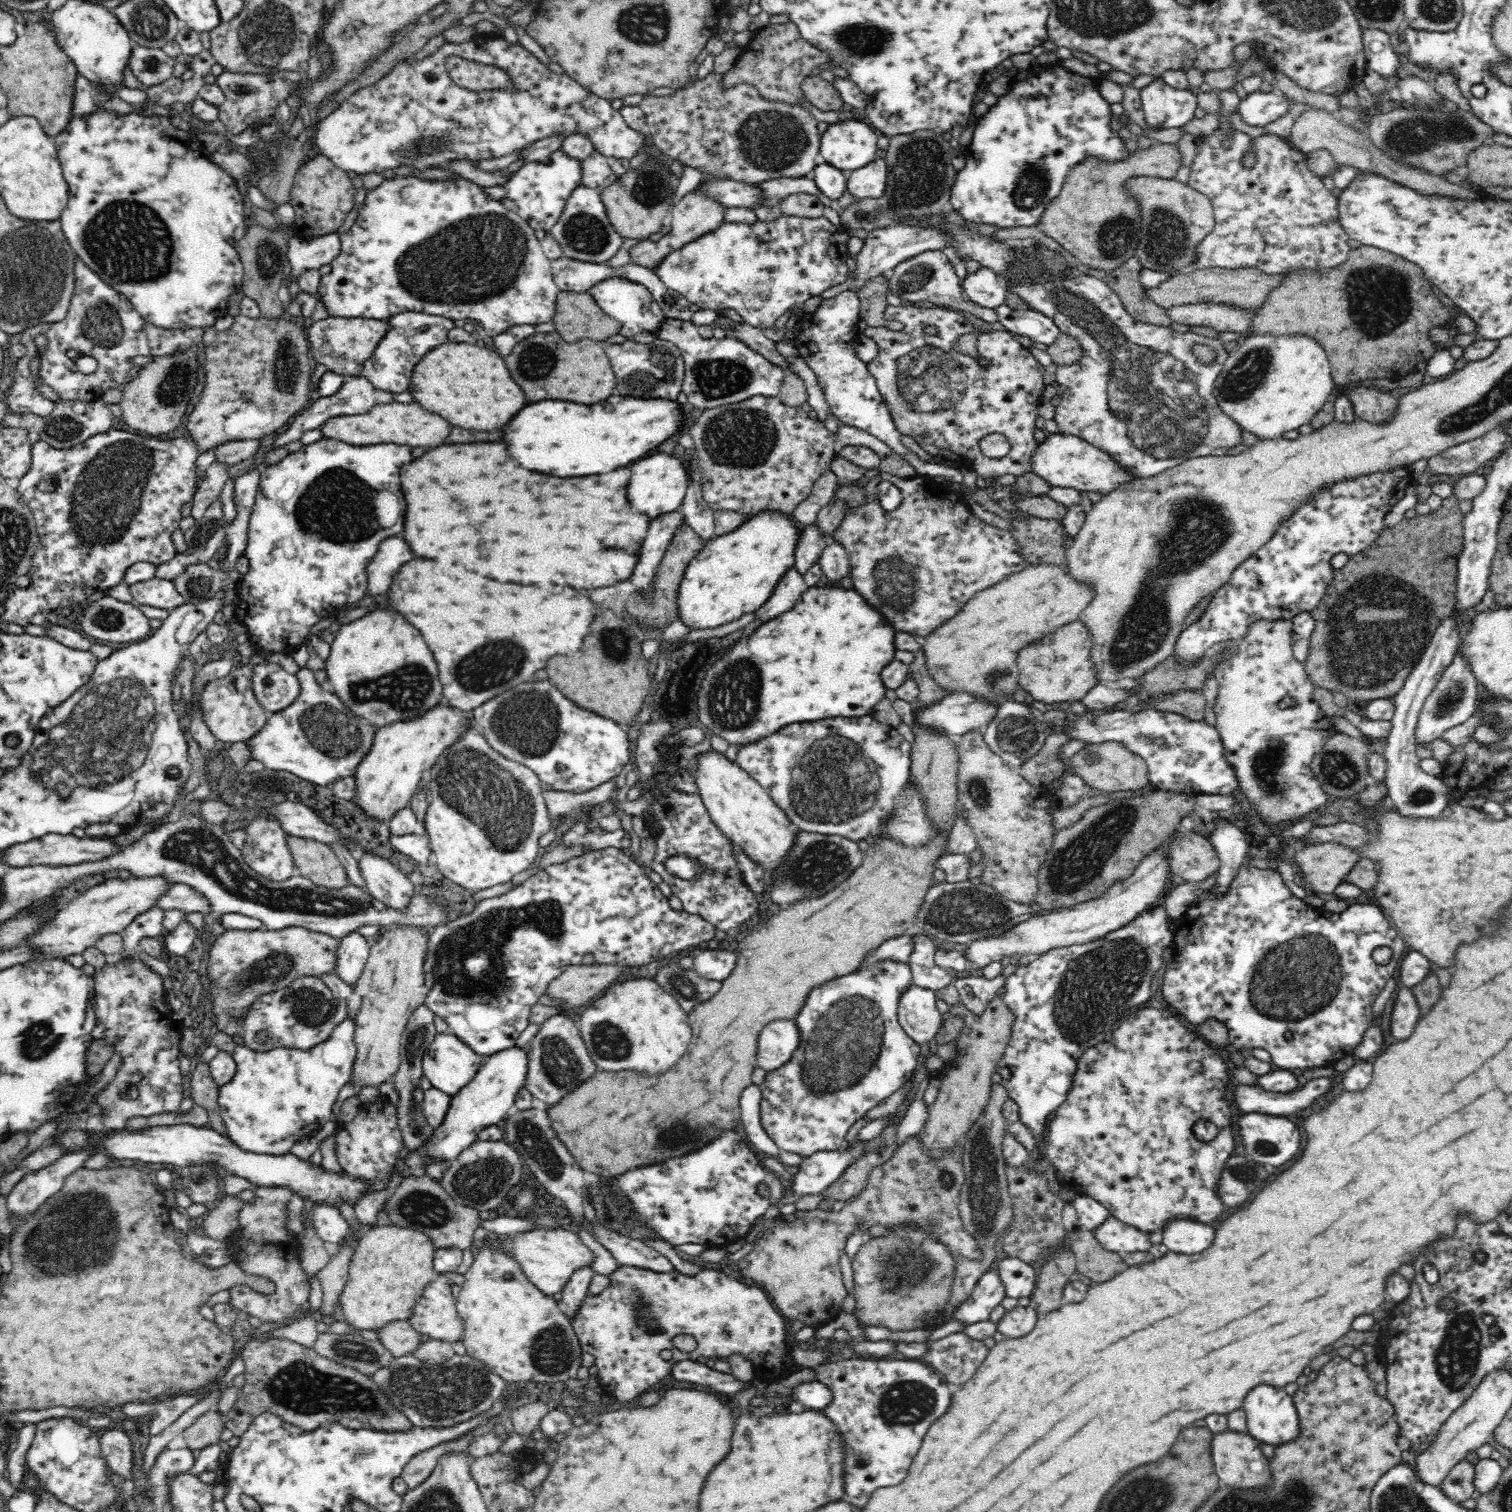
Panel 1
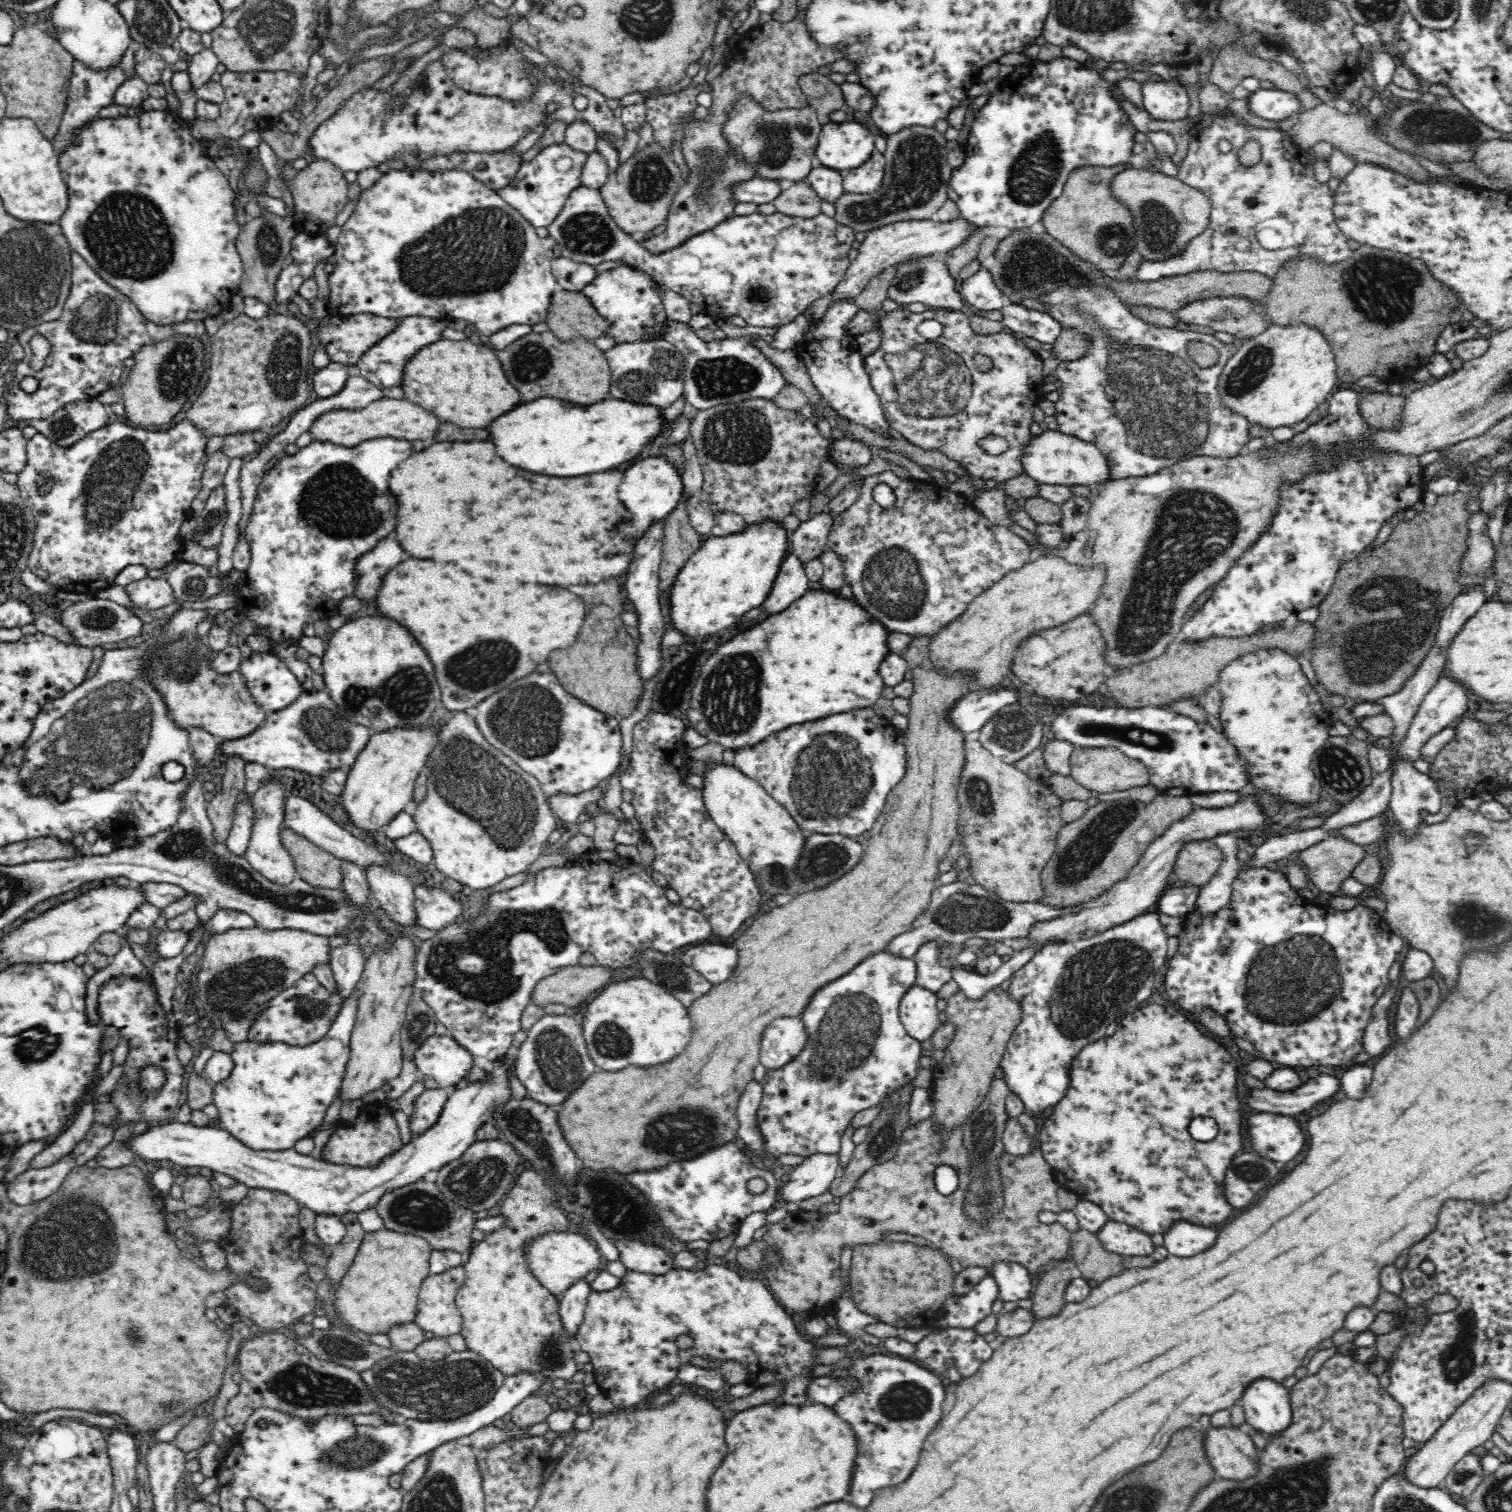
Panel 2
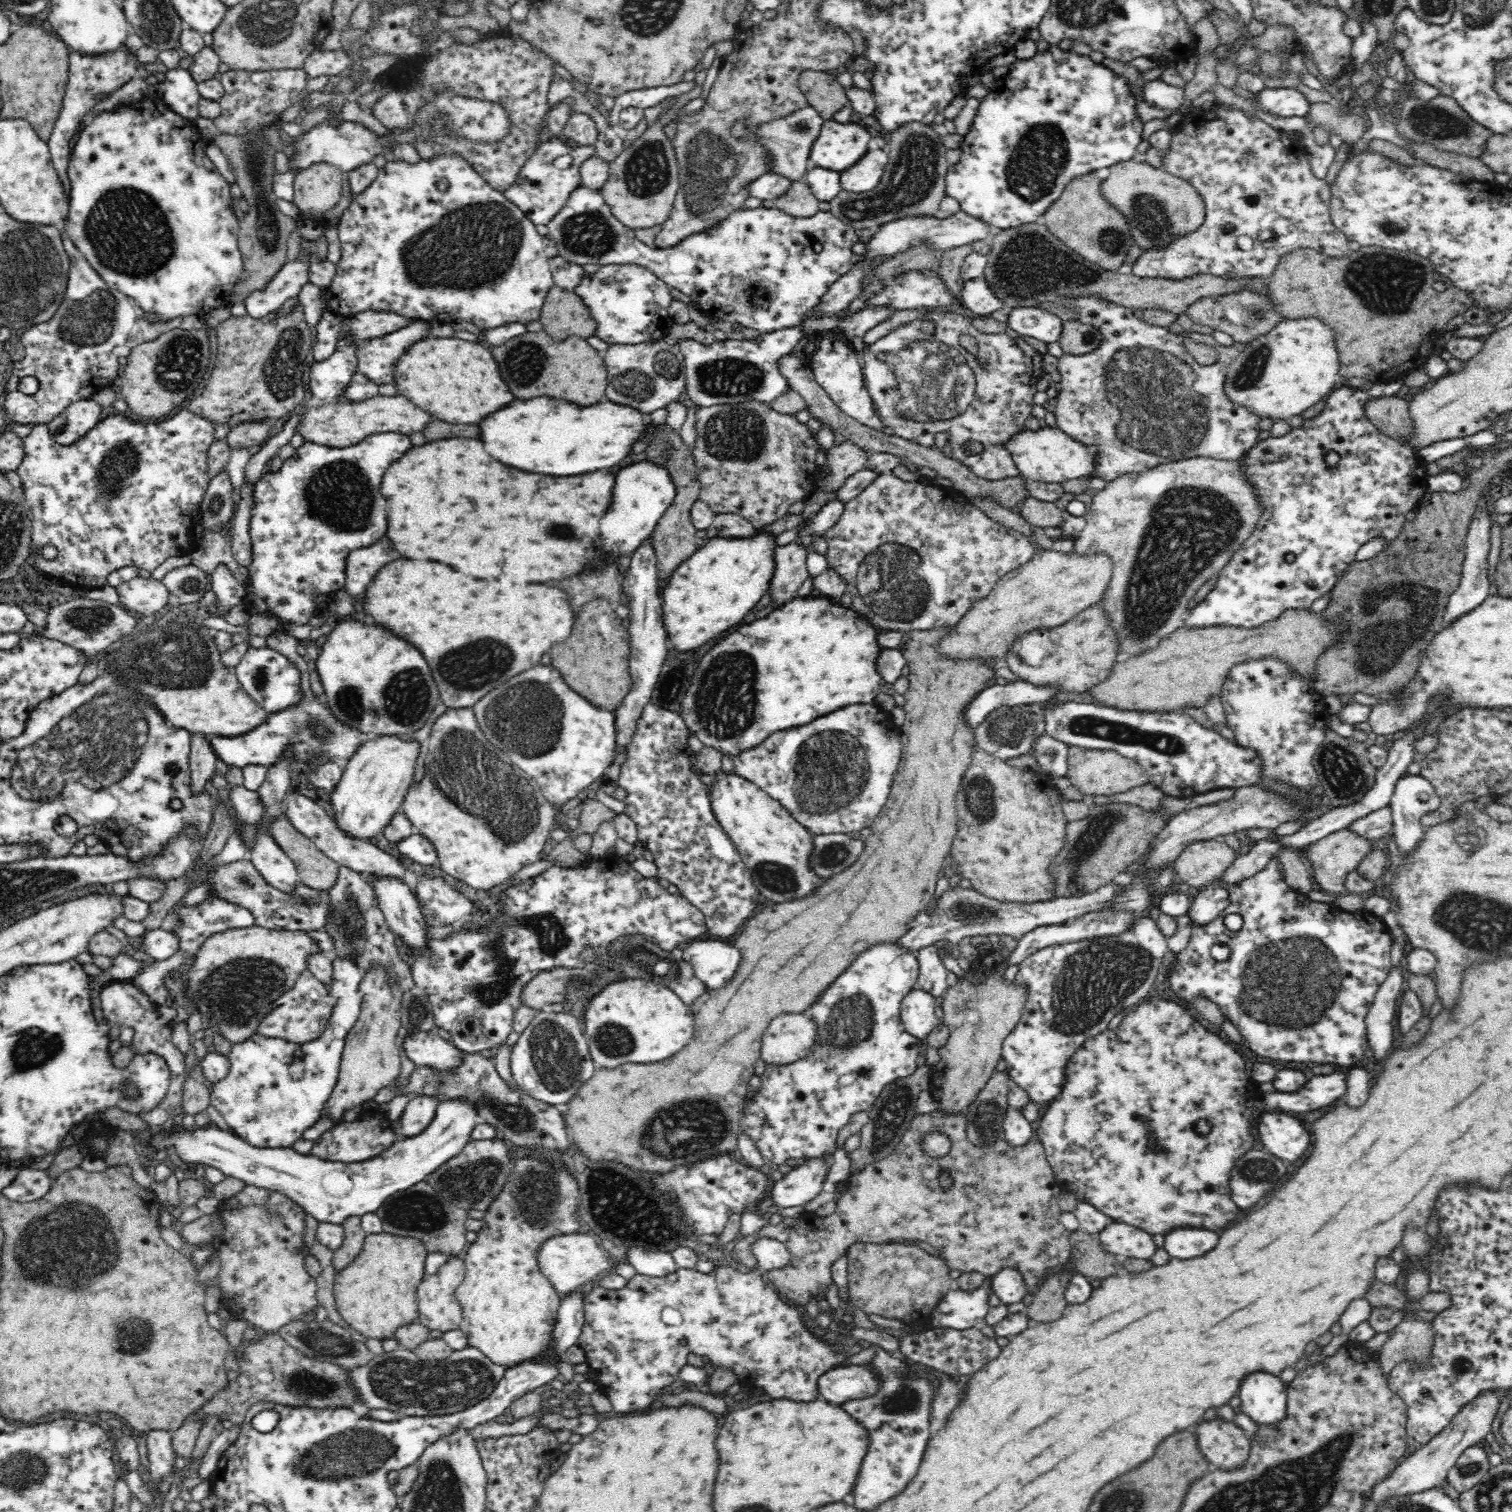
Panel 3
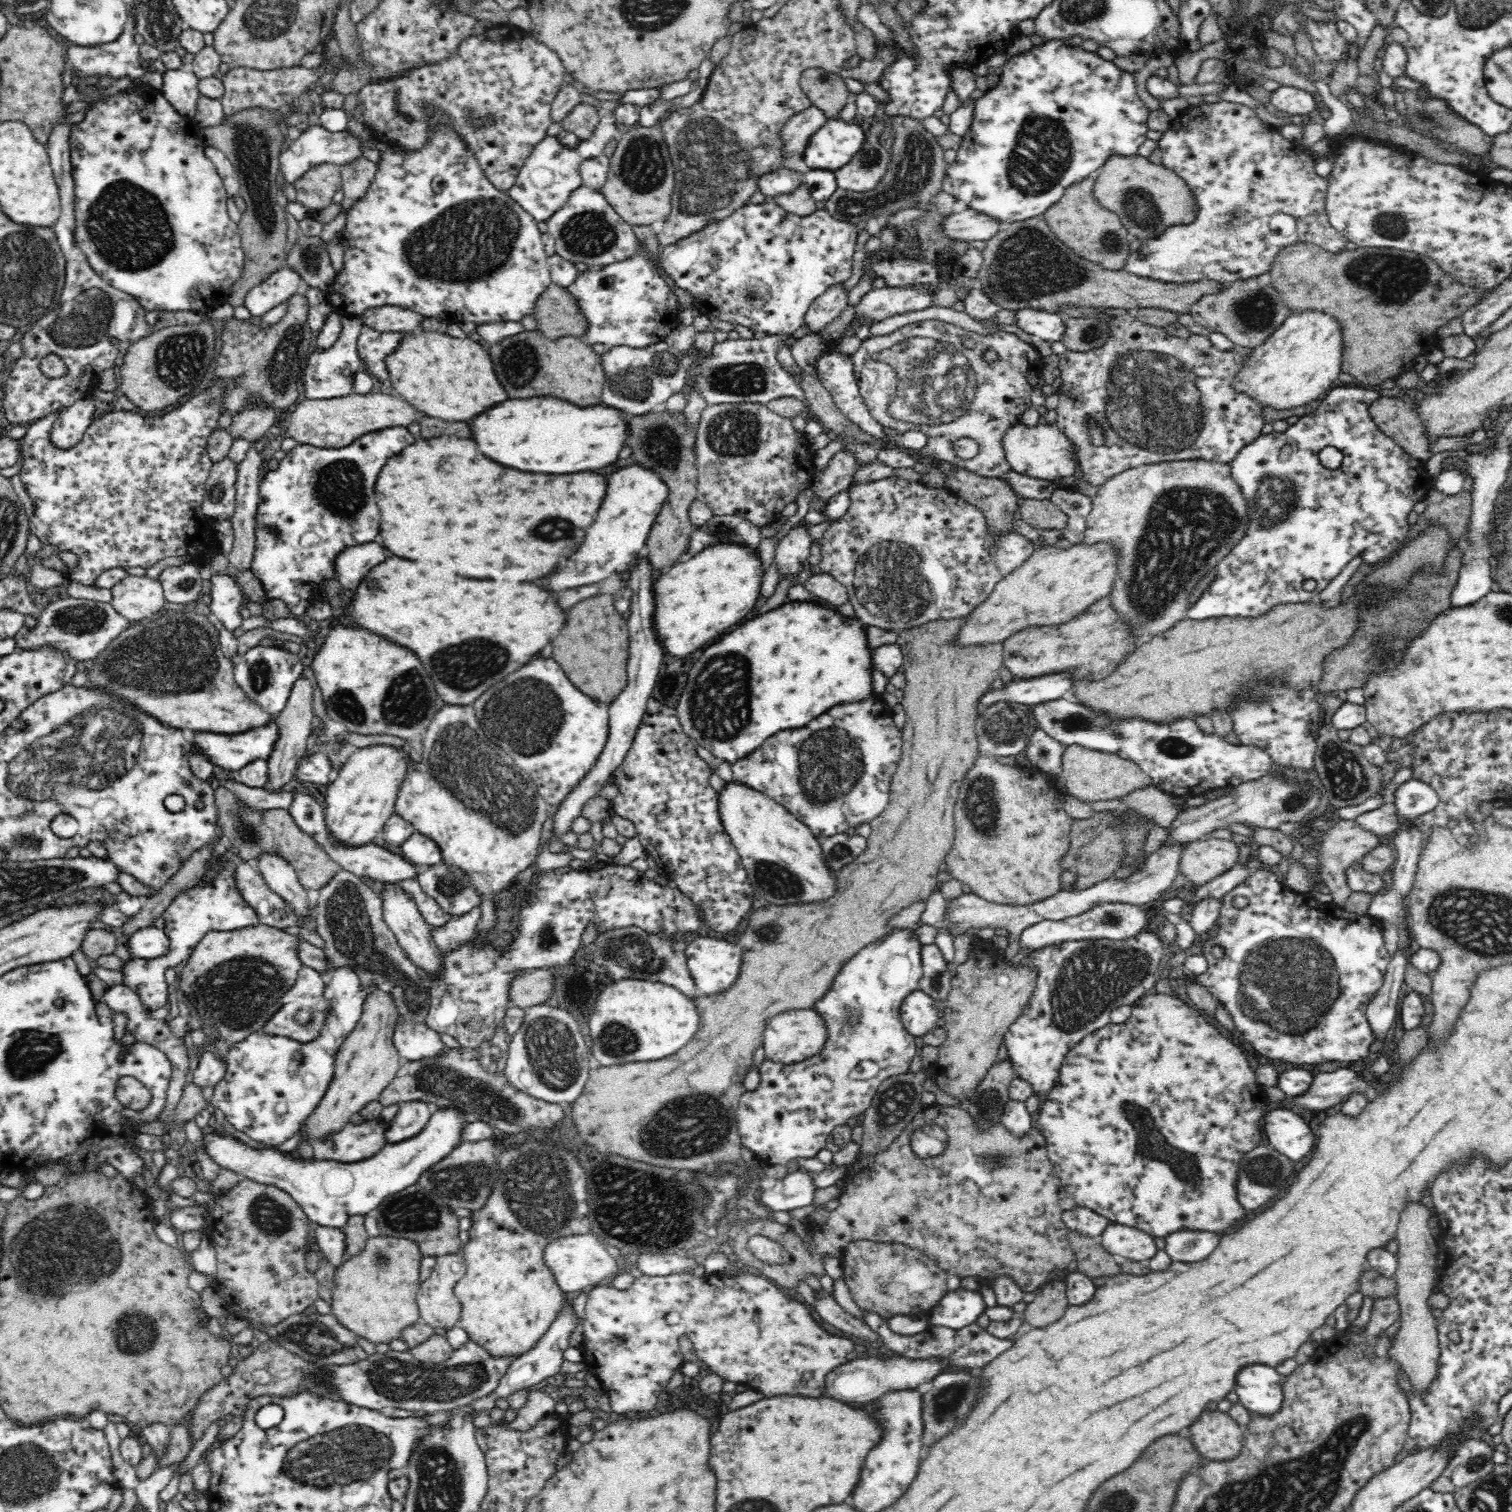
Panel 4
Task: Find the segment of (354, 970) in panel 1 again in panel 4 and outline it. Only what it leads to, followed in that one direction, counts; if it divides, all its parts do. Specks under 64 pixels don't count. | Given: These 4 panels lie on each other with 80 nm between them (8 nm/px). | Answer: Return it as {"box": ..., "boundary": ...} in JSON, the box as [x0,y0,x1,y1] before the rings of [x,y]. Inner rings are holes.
{"box":[209,967,368,1147],"boundary":[[[339,967],[330,972],[325,985],[325,997],[330,999],[322,1032],[313,1041],[301,1043],[286,1037],[270,1036],[262,1032],[229,1045],[227,1069],[214,1090],[209,1093],[209,1103],[224,1114],[225,1119],[254,1142],[268,1147],[277,1147],[300,1132],[305,1120],[314,1114],[318,1103],[325,1097],[334,1078],[338,1049],[350,1032],[358,1025],[368,990],[361,985],[358,974],[350,967]]]}

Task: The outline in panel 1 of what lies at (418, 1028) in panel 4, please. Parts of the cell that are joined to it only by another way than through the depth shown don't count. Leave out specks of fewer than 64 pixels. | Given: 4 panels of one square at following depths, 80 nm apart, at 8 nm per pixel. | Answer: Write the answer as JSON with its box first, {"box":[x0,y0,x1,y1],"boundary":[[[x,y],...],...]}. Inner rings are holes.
{"box":[423,1032,483,1096],"boundary":[[[451,1032],[437,1034],[430,1042],[429,1050],[423,1058],[423,1076],[428,1077],[432,1087],[454,1096],[470,1082],[482,1066],[483,1055],[474,1052],[462,1039]]]}

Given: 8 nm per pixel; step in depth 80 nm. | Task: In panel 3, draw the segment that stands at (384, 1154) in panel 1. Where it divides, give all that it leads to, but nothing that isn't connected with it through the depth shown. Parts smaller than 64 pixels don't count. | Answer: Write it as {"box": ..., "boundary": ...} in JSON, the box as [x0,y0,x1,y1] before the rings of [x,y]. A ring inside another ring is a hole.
{"box":[312,1108,400,1162],"boundary":[[[373,1108],[360,1115],[356,1121],[341,1121],[332,1129],[324,1132],[314,1141],[312,1155],[332,1162],[364,1162],[376,1158],[381,1152],[388,1150],[400,1140],[395,1133],[393,1122],[382,1109]]]}

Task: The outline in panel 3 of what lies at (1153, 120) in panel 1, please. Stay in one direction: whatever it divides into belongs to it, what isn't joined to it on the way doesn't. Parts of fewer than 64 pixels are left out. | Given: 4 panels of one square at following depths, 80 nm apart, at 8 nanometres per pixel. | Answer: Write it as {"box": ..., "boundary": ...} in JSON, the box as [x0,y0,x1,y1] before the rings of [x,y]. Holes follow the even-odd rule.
{"box":[1142,79,1186,113],"boundary":[[[1160,79],[1142,84],[1142,96],[1149,106],[1176,113],[1186,103],[1185,88],[1176,87]]]}

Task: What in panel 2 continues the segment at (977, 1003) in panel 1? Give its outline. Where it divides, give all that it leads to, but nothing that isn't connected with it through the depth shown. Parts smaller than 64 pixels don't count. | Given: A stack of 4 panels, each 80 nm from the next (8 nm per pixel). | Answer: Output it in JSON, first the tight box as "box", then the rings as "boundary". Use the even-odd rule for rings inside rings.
{"box":[951,948,1039,1001],"boundary":[[[1024,948],[1016,952],[1014,958],[1004,961],[1002,966],[995,972],[982,975],[978,972],[968,973],[961,970],[961,967],[951,968],[954,982],[957,983],[959,990],[970,999],[970,1001],[981,1001],[984,995],[993,988],[999,987],[1005,980],[1011,978],[1014,972],[1025,966],[1037,953],[1039,948]]]}

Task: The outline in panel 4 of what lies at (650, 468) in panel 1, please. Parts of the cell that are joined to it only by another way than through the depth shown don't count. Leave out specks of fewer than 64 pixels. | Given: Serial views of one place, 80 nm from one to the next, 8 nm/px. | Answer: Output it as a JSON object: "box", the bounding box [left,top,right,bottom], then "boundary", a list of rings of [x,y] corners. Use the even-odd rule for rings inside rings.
{"box":[546,466,669,594],"boundary":[[[628,466],[610,476],[606,502],[598,510],[594,526],[590,526],[584,544],[574,556],[568,558],[566,566],[552,572],[546,578],[546,590],[552,594],[562,588],[576,588],[586,584],[596,584],[610,576],[612,572],[623,573],[630,569],[640,550],[646,546],[650,529],[669,495],[668,485],[658,473],[642,468]]]}

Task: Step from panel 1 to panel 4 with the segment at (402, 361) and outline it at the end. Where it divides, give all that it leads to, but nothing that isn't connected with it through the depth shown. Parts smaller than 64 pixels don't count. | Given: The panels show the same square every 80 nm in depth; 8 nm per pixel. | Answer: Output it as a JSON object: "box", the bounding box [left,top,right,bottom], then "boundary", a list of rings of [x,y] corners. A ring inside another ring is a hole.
{"box":[357,326,412,383],"boundary":[[[362,326],[357,340],[362,370],[380,383],[390,379],[386,358],[398,348],[406,333],[412,331],[382,332]]]}

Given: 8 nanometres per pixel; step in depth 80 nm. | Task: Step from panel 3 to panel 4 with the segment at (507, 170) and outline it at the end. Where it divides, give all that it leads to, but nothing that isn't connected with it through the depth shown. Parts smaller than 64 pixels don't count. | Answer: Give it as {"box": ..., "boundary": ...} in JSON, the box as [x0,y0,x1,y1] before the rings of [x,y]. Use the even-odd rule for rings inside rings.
{"box":[357,24,567,192],"boundary":[[[511,24],[487,28],[480,36],[467,37],[444,59],[438,63],[418,67],[394,82],[373,81],[367,88],[360,89],[357,102],[364,106],[365,124],[385,143],[396,140],[410,151],[422,150],[435,135],[435,128],[446,125],[466,141],[466,147],[474,153],[480,169],[492,185],[506,192],[514,186],[526,158],[546,137],[546,130],[551,124],[551,104],[564,84],[564,73],[567,71],[556,52]],[[468,114],[475,116],[491,114],[495,125],[490,125],[487,129],[476,129],[472,125],[474,121],[466,122]]]}

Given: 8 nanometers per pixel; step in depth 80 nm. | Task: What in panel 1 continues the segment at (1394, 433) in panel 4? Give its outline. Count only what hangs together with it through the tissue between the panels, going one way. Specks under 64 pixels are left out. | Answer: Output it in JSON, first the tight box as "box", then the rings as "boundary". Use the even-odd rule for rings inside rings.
{"box":[1346,385,1398,423],"boundary":[[[1359,385],[1352,388],[1346,397],[1350,399],[1356,418],[1368,423],[1384,423],[1395,416],[1398,399],[1388,390]]]}

